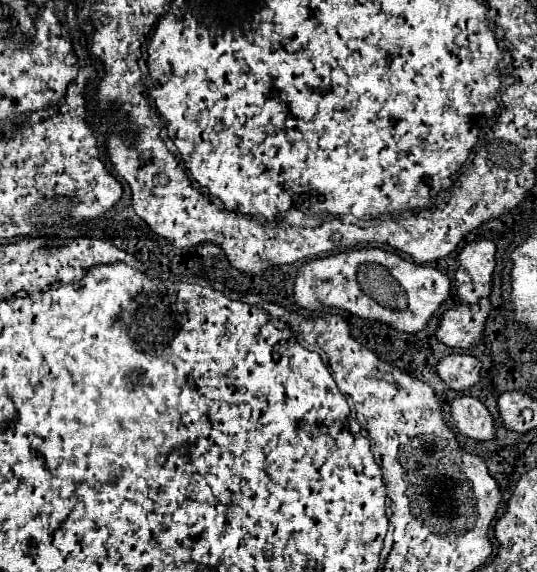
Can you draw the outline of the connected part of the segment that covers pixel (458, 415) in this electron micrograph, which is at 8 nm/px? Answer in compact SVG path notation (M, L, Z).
M459 396L451 404L451 416L459 428L459 432L467 438L479 442L491 442L497 438L495 420L489 410L471 396Z

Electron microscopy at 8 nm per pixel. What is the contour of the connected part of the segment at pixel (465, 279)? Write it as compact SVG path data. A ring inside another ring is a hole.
M477 240L469 242L463 252L459 254L459 268L455 274L457 294L467 304L477 304L481 298L489 298L493 290L493 272L495 272L495 244L491 240Z

